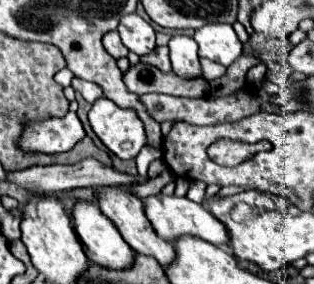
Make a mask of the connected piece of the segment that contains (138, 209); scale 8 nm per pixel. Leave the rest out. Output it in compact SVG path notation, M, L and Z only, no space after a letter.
M111 186L111 188L99 188L99 194L97 194L97 200L99 200L99 208L101 212L117 226L117 230L121 232L121 236L125 238L125 242L139 254L145 254L145 256L153 256L163 268L165 266L171 266L175 262L175 248L159 238L151 226L151 222L147 220L145 216L145 206L143 202L131 194L127 188L119 188L119 186Z

